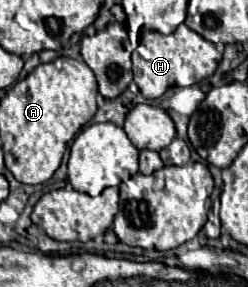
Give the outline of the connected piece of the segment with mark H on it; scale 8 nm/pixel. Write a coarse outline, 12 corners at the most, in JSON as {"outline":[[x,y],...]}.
{"outline":[[179,25],[141,31],[133,79],[145,99],[213,75],[221,53]]}

